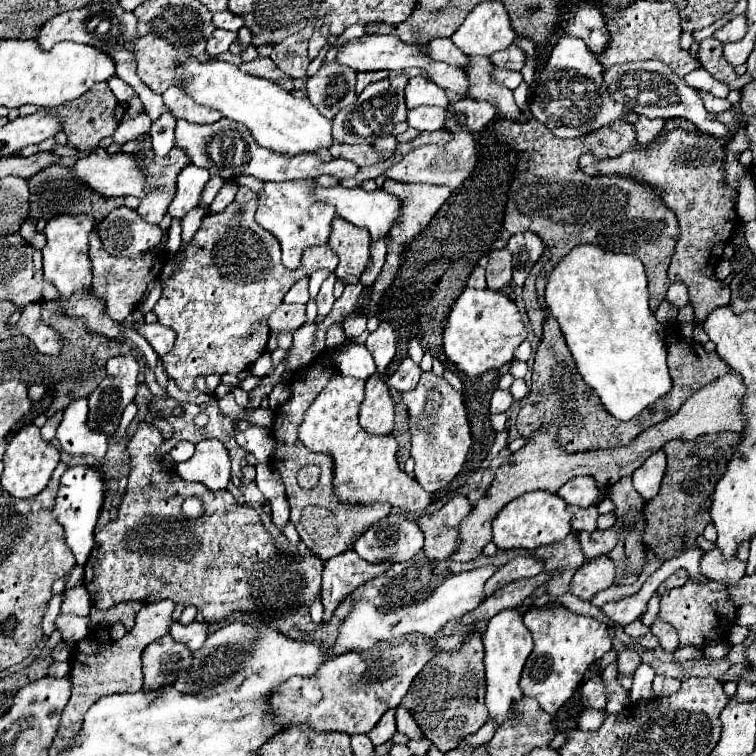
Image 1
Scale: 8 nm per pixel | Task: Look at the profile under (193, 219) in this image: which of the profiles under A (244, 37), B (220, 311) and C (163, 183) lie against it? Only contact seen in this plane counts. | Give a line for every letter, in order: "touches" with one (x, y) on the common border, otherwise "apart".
A: apart
B: touches (194, 234)
C: apart

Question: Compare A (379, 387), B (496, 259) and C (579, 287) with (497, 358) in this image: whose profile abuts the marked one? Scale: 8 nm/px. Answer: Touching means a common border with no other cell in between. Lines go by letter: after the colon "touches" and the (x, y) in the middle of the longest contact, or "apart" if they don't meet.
A: apart
B: touches (493, 289)
C: apart

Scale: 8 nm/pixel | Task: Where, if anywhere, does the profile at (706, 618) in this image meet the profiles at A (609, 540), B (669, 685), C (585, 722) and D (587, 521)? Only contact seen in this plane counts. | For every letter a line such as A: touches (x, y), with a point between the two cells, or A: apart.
A: apart
B: apart
C: apart
D: apart

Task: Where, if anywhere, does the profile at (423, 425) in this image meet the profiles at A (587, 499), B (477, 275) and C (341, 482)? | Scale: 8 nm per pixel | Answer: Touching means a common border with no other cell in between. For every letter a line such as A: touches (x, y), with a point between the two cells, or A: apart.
A: apart
B: apart
C: touches (421, 485)

